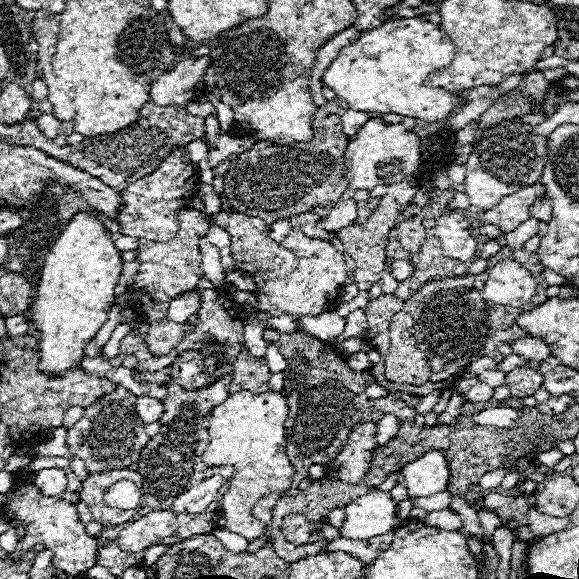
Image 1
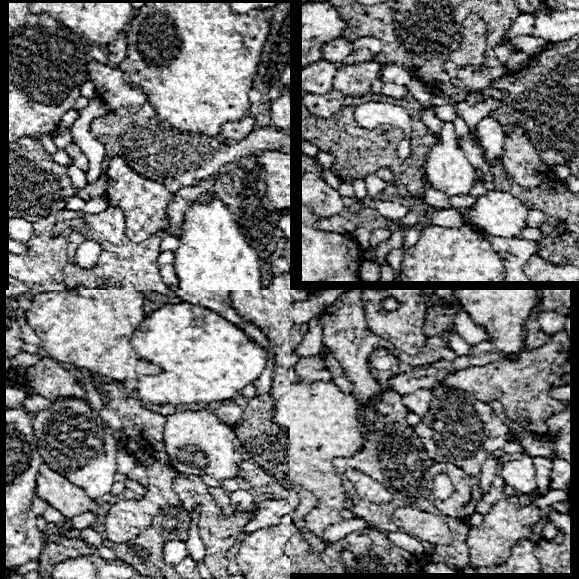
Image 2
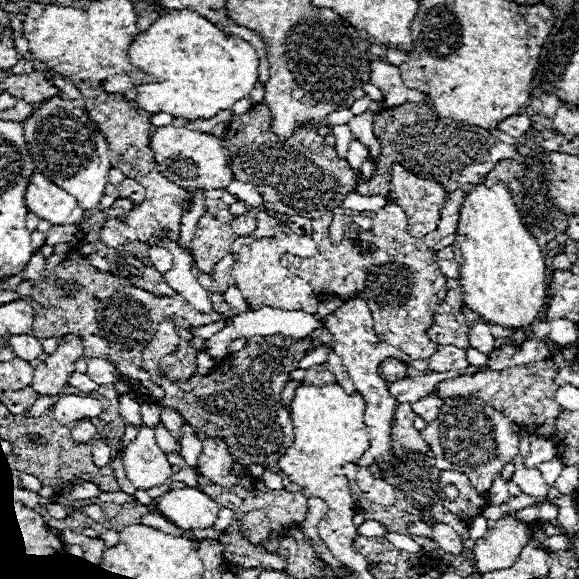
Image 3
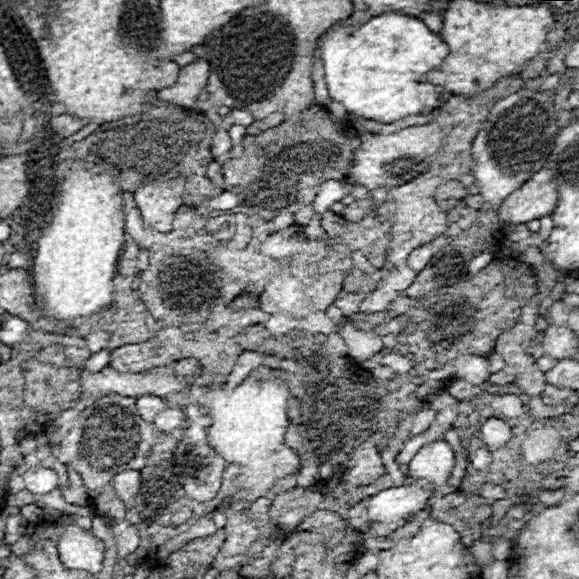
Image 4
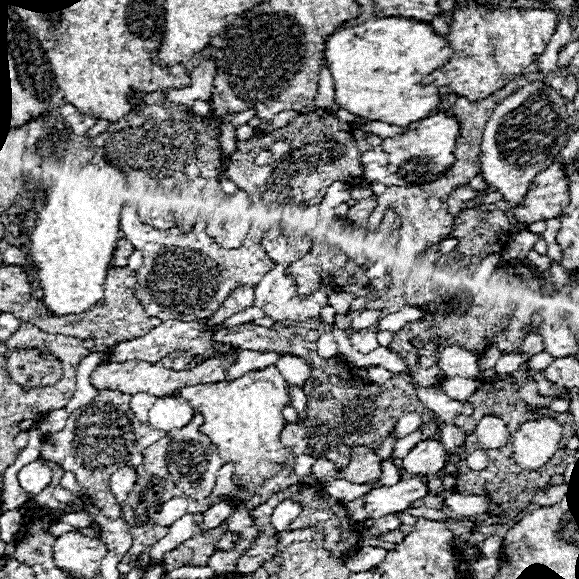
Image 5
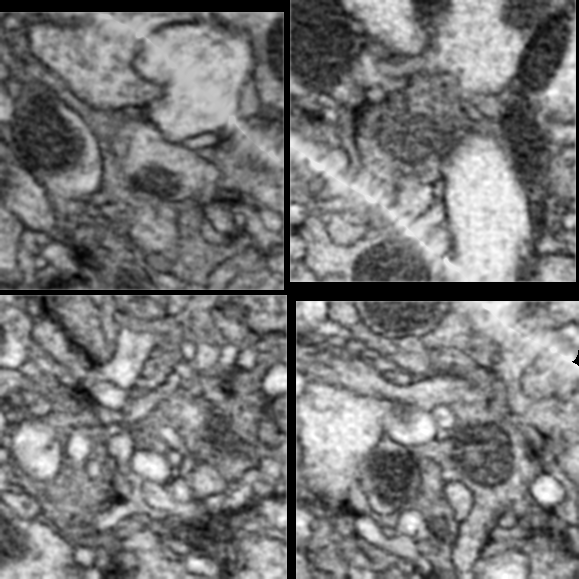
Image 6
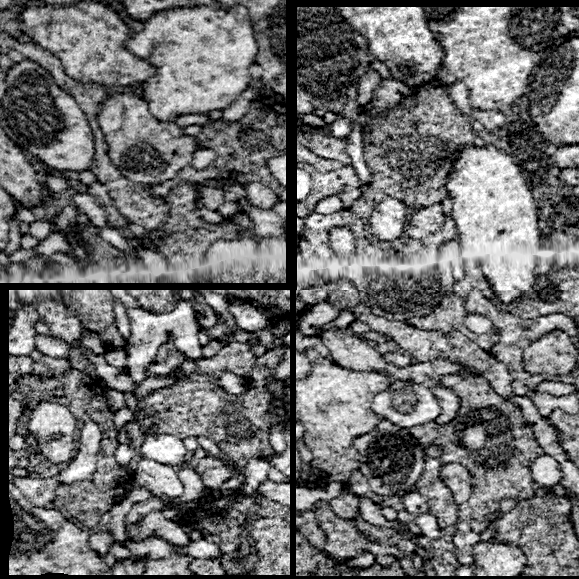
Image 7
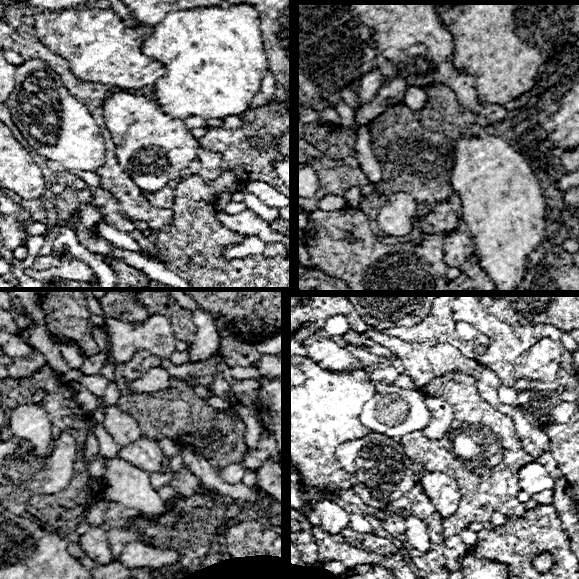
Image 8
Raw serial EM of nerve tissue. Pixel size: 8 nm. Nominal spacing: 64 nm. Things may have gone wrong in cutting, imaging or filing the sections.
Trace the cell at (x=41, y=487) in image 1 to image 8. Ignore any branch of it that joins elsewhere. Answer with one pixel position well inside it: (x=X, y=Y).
(x=533, y=479)

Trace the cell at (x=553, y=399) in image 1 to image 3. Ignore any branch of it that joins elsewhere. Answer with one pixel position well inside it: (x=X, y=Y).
(x=17, y=401)

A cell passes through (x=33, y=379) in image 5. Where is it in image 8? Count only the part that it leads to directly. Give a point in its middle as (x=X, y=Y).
(x=542, y=362)

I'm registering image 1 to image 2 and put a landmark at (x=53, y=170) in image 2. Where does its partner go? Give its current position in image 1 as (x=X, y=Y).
(x=244, y=168)

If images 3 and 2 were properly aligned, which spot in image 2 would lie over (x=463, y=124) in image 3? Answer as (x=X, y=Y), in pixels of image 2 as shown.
(x=182, y=126)

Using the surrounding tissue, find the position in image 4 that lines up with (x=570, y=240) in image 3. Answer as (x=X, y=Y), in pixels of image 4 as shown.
(x=8, y=240)

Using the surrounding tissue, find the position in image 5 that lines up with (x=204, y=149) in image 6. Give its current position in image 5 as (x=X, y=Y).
(x=378, y=137)

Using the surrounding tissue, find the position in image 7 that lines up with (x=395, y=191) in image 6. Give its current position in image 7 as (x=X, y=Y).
(x=405, y=208)

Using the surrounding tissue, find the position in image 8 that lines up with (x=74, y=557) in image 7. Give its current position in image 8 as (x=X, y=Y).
(x=50, y=564)

